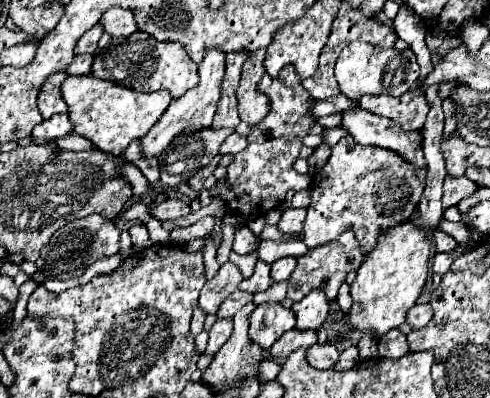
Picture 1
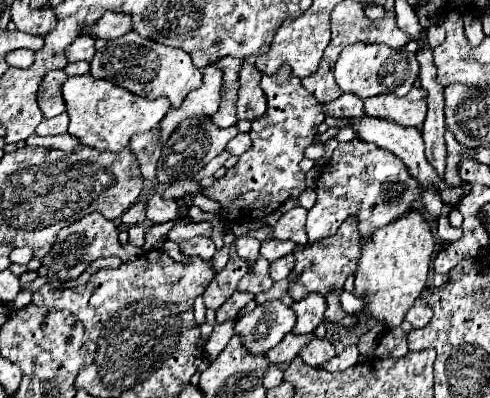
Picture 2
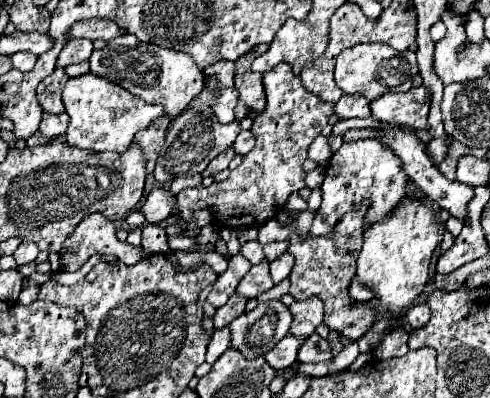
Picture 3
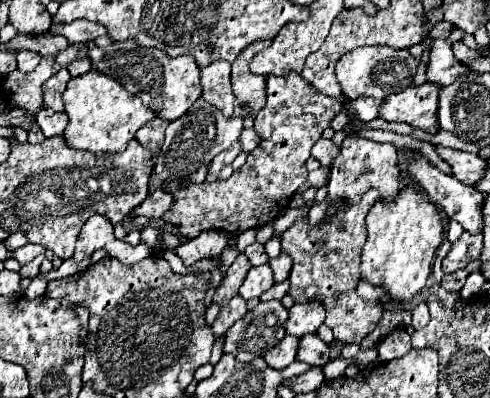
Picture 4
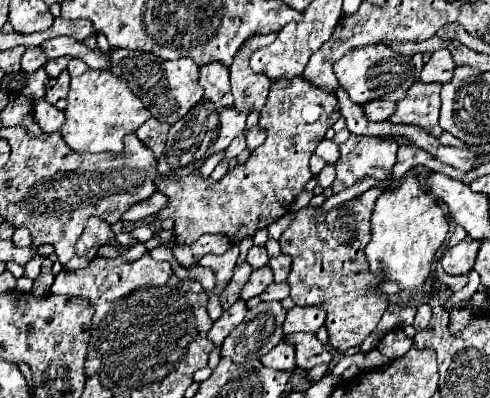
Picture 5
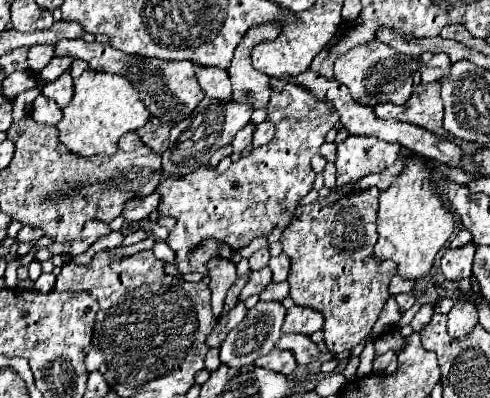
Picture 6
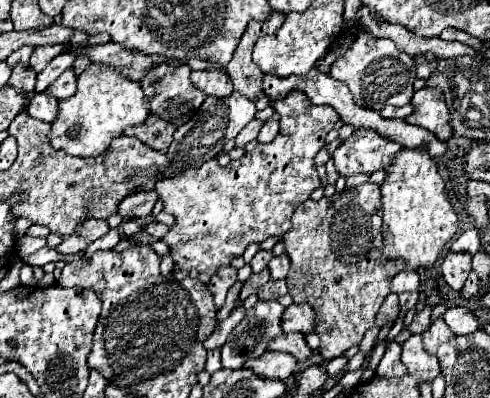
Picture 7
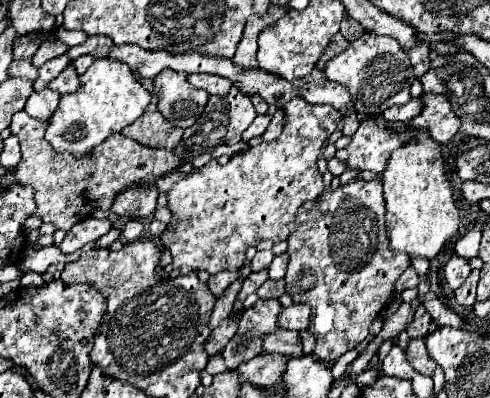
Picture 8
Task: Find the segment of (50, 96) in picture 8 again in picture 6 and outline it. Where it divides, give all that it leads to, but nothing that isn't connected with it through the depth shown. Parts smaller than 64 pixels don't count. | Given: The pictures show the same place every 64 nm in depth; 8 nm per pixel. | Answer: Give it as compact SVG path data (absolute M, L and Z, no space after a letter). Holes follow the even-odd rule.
M38 96L34 100L30 114L38 124L48 124L48 126L56 126L62 118L62 110L56 106L54 100L48 100L46 96Z

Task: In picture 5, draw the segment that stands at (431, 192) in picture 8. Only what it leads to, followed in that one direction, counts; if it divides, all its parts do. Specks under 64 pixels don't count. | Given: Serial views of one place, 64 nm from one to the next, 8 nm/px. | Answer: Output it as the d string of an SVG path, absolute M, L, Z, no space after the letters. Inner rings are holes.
M408 172L394 188L384 190L372 212L372 238L364 254L374 276L396 282L400 292L418 290L434 264L434 256L448 238L448 218L430 192L418 182L416 172Z

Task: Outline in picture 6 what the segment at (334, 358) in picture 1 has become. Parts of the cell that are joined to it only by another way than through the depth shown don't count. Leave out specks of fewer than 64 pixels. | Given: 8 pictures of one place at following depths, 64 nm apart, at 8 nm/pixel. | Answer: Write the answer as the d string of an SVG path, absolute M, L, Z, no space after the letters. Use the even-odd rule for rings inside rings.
M284 334L278 342L278 348L282 350L288 348L290 352L294 352L298 366L308 366L312 362L318 362L322 354L318 344L314 344L310 336L300 336L300 334Z

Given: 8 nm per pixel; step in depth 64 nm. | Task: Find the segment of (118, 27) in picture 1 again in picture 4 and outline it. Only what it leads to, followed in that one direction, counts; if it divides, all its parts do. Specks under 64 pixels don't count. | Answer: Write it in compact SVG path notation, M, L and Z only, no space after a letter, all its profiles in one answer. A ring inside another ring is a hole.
M76 20L72 24L54 24L50 28L50 34L62 34L68 38L68 42L88 42L96 40L98 36L108 36L108 32L100 22L90 20Z

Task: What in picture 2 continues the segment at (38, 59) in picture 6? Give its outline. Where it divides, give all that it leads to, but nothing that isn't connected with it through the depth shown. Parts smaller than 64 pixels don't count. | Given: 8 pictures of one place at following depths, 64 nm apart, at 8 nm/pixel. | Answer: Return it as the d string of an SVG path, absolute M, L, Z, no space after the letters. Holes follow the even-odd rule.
M16 50L16 52L8 52L6 56L6 62L8 66L16 66L16 68L28 68L32 62L34 62L34 52L28 52L28 50Z

